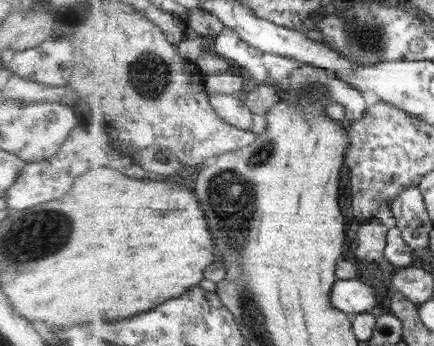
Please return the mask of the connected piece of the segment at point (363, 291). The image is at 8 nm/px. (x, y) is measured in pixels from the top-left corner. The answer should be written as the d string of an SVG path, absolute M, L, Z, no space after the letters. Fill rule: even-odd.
M360 278L337 280L332 289L333 306L350 316L371 313L379 306L378 294L373 289Z

